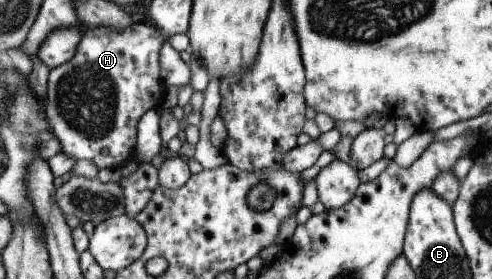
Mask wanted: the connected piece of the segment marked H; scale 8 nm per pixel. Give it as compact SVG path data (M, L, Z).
M132 23L126 30L122 32L116 32L112 28L92 28L92 30L86 30L81 34L80 42L76 44L76 51L74 56L64 62L56 68L49 70L46 82L46 98L44 100L44 120L48 124L47 134L56 138L60 142L60 153L64 154L70 159L74 160L89 160L92 161L96 168L99 169L118 169L124 163L132 158L134 152L134 144L136 143L136 132L138 120L150 109L159 109L163 106L163 100L165 99L166 89L163 87L160 76L160 68L158 66L159 51L161 44L167 40L166 35L162 35L162 32L156 30L154 26L150 26L149 23Z

